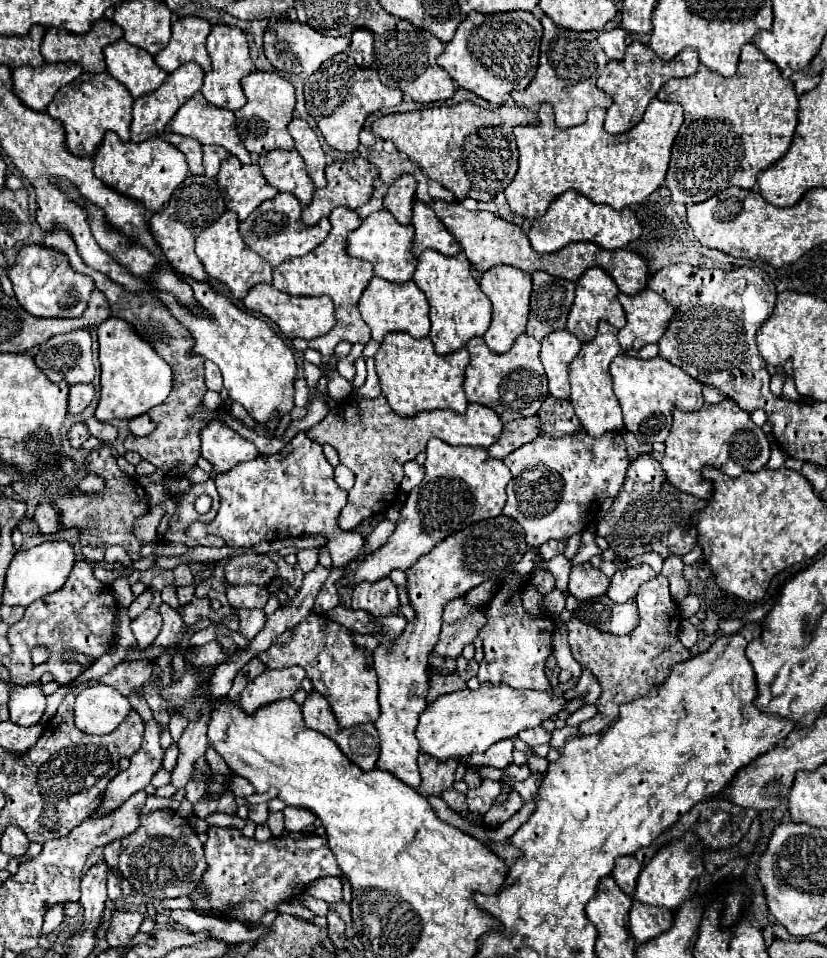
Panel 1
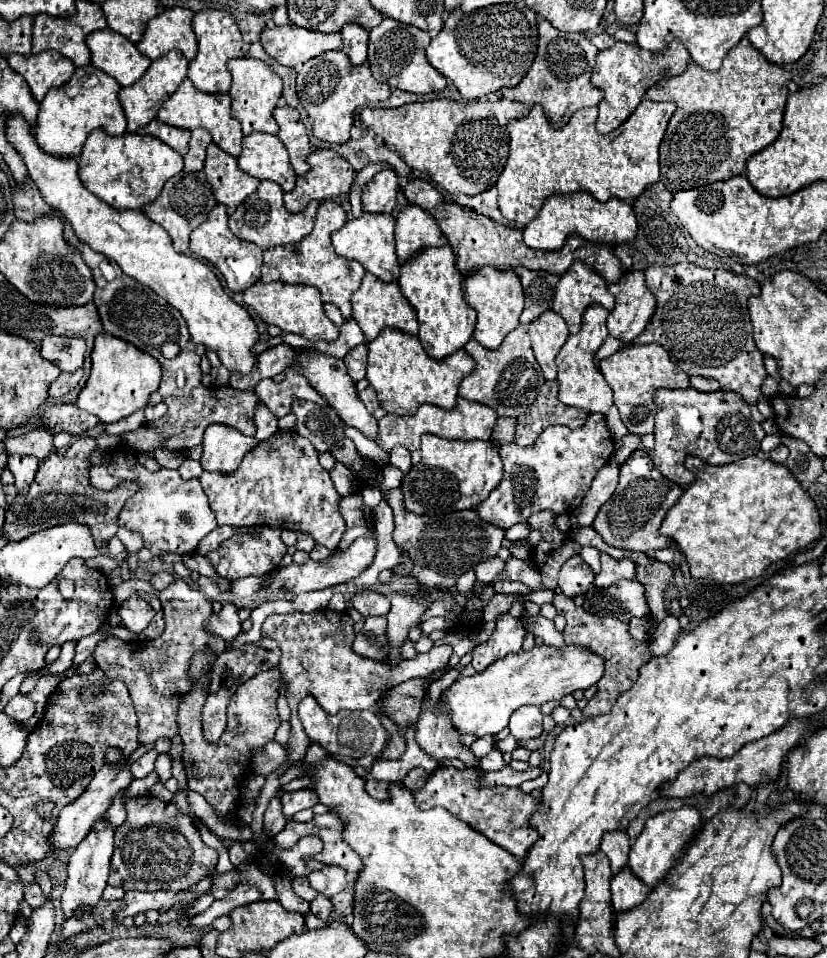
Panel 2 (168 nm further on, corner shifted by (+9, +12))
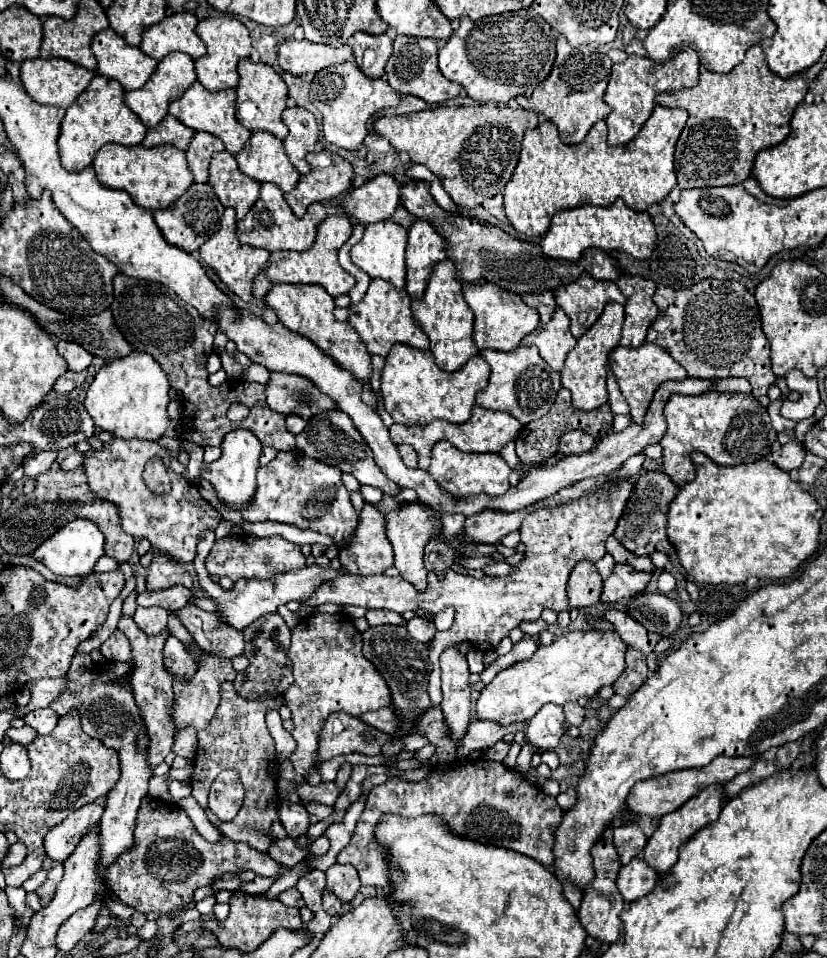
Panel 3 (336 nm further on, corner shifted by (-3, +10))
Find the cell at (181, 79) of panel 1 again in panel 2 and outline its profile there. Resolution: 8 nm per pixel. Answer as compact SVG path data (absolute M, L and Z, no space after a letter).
M171 50L171 52L163 54L159 60L155 60L133 86L121 88L119 100L121 100L123 112L127 116L127 132L137 132L139 128L143 128L151 120L155 120L157 110L167 100L167 96L171 96L175 92L175 88L187 78L187 66L189 66L189 60L183 56L183 52Z

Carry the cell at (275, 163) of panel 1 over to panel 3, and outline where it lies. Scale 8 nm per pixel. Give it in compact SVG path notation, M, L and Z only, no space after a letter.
M253 132L245 148L235 154L239 170L257 180L277 184L283 192L291 192L299 182L299 172L287 162L287 154L279 138L267 132Z

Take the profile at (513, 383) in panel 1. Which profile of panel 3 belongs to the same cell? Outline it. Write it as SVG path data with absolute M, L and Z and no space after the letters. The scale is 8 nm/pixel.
M519 346L511 352L481 350L479 354L491 366L491 378L487 388L477 394L477 406L507 412L515 416L521 424L529 424L531 420L537 420L549 412L557 392L561 390L561 378L559 372L547 366L547 362L539 356L535 346Z

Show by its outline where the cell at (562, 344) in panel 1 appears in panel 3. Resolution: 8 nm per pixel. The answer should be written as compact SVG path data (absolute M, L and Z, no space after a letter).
M555 310L553 318L547 324L541 324L537 330L533 330L527 338L523 338L521 346L537 346L541 358L553 368L561 370L567 352L575 346L575 338L569 330L569 318L563 314L563 310Z

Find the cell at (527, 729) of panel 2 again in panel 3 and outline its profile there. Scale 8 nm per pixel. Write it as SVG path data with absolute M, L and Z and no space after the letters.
M547 704L535 714L535 718L529 720L527 728L529 742L539 750L555 750L561 736L565 734L565 714L563 706Z

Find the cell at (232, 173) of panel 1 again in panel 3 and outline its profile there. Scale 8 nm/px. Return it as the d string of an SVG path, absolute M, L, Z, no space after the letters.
M227 150L215 154L211 158L209 164L209 180L219 202L227 208L235 208L237 212L237 220L241 220L251 206L257 202L259 198L259 190L261 184L247 178L239 168L237 168L237 160L233 154L229 154Z

